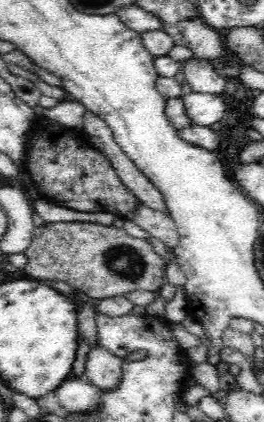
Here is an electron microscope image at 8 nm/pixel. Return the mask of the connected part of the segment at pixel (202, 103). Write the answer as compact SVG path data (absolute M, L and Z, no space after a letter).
M190 93L182 96L186 114L192 120L192 125L208 127L222 119L224 115L224 99L216 95L204 93Z

